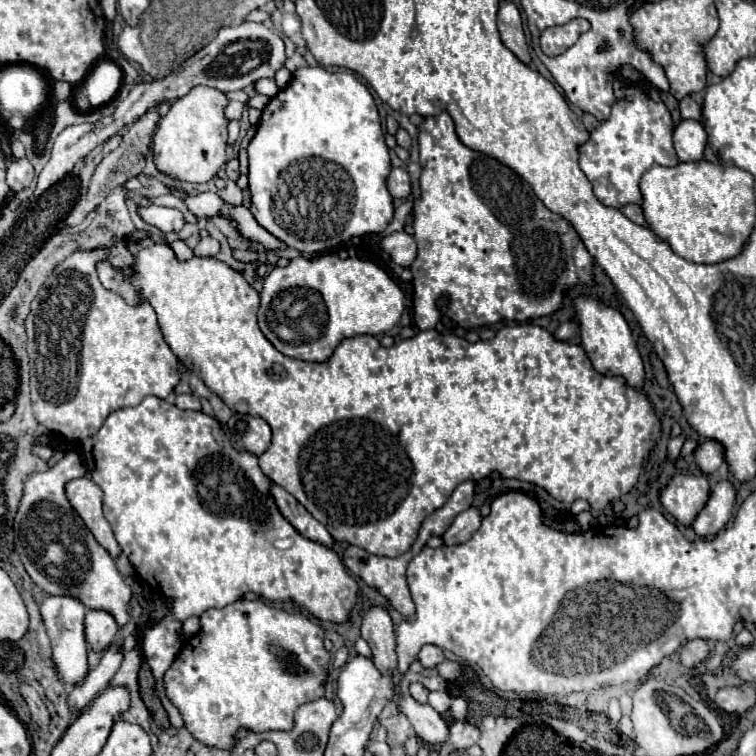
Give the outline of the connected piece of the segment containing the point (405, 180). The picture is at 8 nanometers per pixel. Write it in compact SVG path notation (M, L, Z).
M394 167L388 179L388 189L394 199L406 199L410 195L410 175L402 167Z

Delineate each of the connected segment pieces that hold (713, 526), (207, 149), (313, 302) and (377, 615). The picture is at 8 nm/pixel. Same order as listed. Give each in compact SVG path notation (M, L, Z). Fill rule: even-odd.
M720 481L718 485L714 485L706 507L698 513L696 521L692 523L694 533L698 537L710 537L716 535L720 529L724 529L734 507L734 497L736 491L728 481Z
M194 87L184 97L170 105L170 111L162 117L154 135L154 163L156 167L180 181L206 183L216 177L218 169L226 163L226 139L228 139L228 119L224 109L228 97L210 87Z
M320 255L318 259L296 257L282 269L274 267L264 281L260 297L258 325L262 333L280 353L302 361L326 361L346 337L390 331L400 321L402 311L410 305L402 289L378 265L364 259L340 259L336 255Z
M378 605L370 607L362 617L360 635L362 639L368 641L376 667L382 673L392 673L396 663L396 655L394 655L396 635L394 635L394 625L388 611Z

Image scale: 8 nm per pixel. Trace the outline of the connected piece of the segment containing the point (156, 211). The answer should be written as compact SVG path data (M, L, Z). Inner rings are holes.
M138 205L138 215L158 227L162 233L170 233L170 231L180 231L184 227L184 217L178 209L170 209L170 207L156 207L156 205L146 205L146 207L140 207Z

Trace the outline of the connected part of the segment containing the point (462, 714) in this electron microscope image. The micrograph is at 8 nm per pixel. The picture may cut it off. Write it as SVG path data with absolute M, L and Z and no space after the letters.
M462 697L453 698L450 707L452 717L457 721L463 721L467 715L467 703Z

